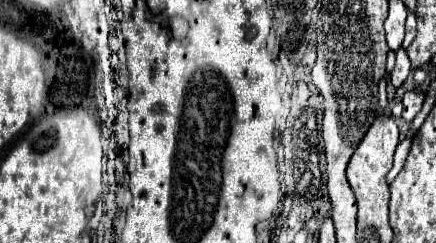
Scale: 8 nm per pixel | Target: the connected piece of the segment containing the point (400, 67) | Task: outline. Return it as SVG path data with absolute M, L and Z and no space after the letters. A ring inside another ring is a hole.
M403 47L397 49L395 55L397 55L397 59L395 59L395 67L391 71L391 83L393 83L393 87L399 87L399 85L403 85L403 81L411 73L411 61L409 61L407 51Z

